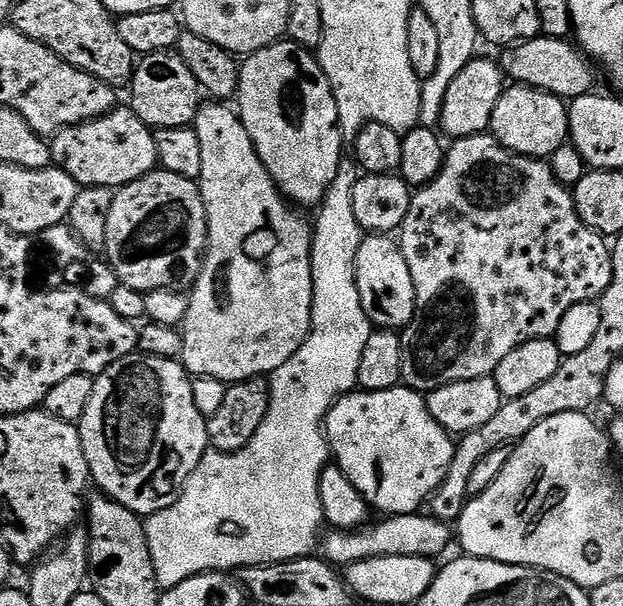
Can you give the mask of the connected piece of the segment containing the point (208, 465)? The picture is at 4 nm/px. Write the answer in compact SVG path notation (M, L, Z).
M341 161L335 180L331 180L316 211L311 244L311 328L299 352L268 379L269 411L263 424L259 424L259 432L234 454L206 452L195 472L185 481L175 504L144 519L151 564L155 564L157 583L163 588L183 584L183 580L196 574L233 572L242 566L268 566L270 562L307 558L318 549L321 526L325 522L323 504L319 500L319 480L323 468L331 462L329 441L325 438L325 417L344 394L358 389L359 360L363 360L363 348L367 348L367 340L371 340L375 329L367 312L363 312L363 300L359 300L359 284L355 280L355 256L359 256L361 242L367 237L355 216L353 189L358 177L356 161Z

